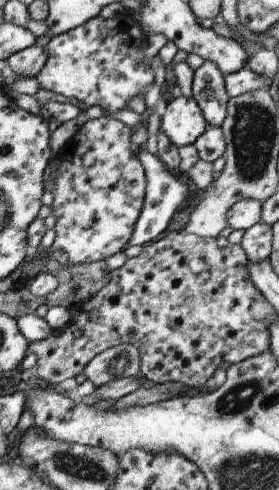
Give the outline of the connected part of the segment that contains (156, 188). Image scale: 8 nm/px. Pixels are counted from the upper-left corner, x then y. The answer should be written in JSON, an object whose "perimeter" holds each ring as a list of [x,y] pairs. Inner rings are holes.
{"perimeter":[[[146,147],[138,153],[138,158],[143,164],[147,185],[144,205],[136,221],[135,230],[131,234],[126,249],[123,251],[128,258],[139,255],[142,245],[148,244],[153,240],[162,239],[165,235],[169,234],[166,230],[167,227],[171,227],[173,232],[178,231],[180,228],[179,223],[177,221],[171,222],[171,219],[181,218],[181,228],[186,226],[191,212],[199,203],[199,199],[201,199],[201,195],[204,193],[203,189],[193,188],[184,174],[167,171],[158,156],[151,154]]]}

